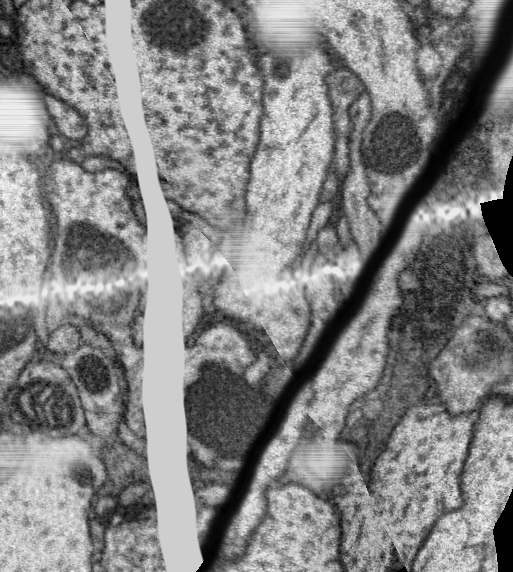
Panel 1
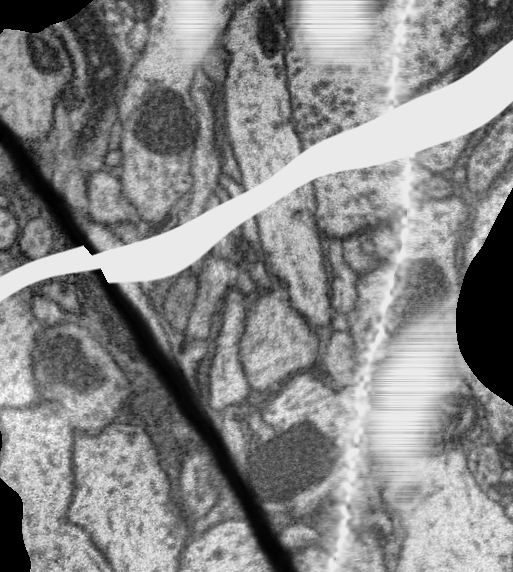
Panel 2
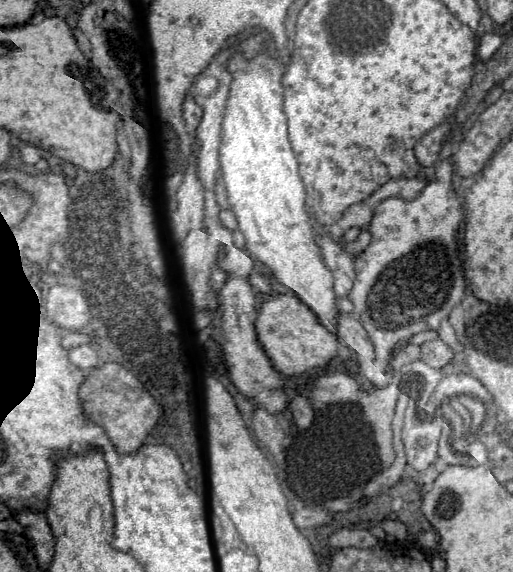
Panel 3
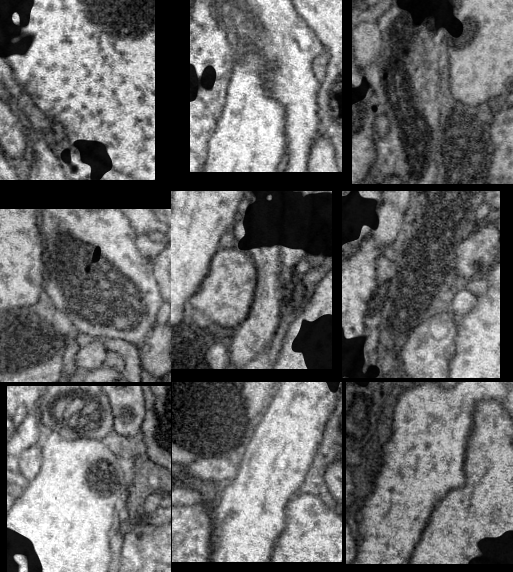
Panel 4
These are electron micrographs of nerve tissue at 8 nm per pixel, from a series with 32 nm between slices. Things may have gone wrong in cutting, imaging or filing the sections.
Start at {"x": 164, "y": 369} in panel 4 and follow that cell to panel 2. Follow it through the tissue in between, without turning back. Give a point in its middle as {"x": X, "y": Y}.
{"x": 338, "y": 352}

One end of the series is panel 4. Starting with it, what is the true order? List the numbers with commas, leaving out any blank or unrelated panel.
4, 3, 1, 2

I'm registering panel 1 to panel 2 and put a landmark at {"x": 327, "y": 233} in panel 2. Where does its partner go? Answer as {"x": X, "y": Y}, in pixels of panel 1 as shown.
{"x": 234, "y": 226}

